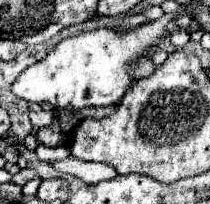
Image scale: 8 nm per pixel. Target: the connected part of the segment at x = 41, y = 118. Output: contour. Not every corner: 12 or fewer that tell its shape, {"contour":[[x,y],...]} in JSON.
{"contour":[[29,103],[29,117],[35,129],[49,127],[53,113]]}

